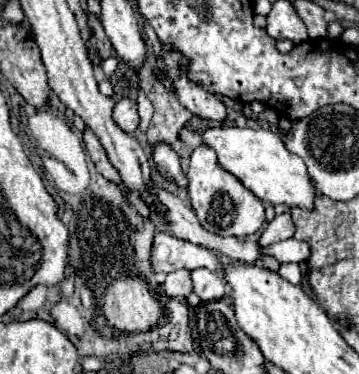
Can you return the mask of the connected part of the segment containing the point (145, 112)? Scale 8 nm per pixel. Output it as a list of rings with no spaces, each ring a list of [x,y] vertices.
[[[138,87],[138,113],[140,113],[140,131],[144,131],[144,127],[148,127],[148,119],[152,119],[152,103],[148,103],[148,97],[144,95],[144,91]]]

